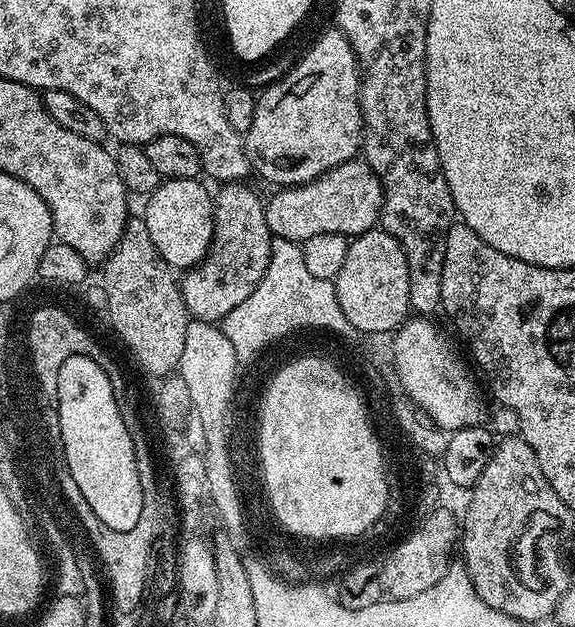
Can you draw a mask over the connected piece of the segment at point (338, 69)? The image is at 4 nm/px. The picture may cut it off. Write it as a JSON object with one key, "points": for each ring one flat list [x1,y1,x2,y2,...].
{"points":[[332,29,327,31,315,45,308,51,307,55,284,79,276,81,272,87,267,87,255,100,255,112,253,113,253,125,249,125,249,129,243,135,243,151,247,155,247,160,251,163,252,172,257,176,260,175,263,179,268,179,271,183,279,183,280,188,296,187,299,183,308,183,317,177,321,177,334,167,337,167,356,158,360,154,363,145,363,114,361,113,361,105,359,104,359,85,361,76,359,74,359,59,355,56,355,50,349,45,349,41,343,36,342,31]]}

